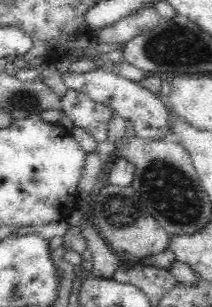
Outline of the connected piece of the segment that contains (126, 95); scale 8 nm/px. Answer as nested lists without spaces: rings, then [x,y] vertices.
[[[50,63],[50,66],[57,74],[58,83],[64,85],[69,92],[74,90],[84,93],[89,99],[100,103],[103,107],[112,108],[113,113],[118,113],[118,116],[125,121],[131,121],[138,138],[144,138],[144,140],[172,139],[171,131],[167,129],[165,103],[159,93],[151,93],[148,89],[141,87],[139,83],[114,75],[108,70],[100,71],[96,68],[88,73],[73,73],[70,70],[60,73],[54,69],[53,63]]]

